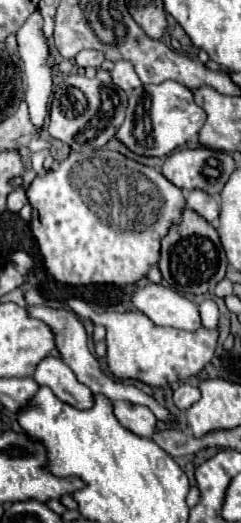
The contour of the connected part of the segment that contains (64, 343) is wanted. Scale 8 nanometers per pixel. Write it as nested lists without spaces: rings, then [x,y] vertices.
[[[30,306],[28,312],[30,312],[30,316],[46,322],[46,324],[52,328],[52,332],[56,334],[56,348],[58,348],[58,352],[60,352],[60,356],[62,356],[62,362],[72,368],[72,372],[76,374],[76,378],[78,378],[82,384],[86,384],[86,386],[92,390],[92,394],[102,394],[102,396],[106,396],[106,398],[110,398],[110,400],[128,400],[128,402],[132,402],[132,404],[144,404],[144,406],[148,406],[148,408],[154,412],[154,416],[156,416],[158,420],[172,422],[170,412],[168,412],[166,408],[162,408],[152,396],[144,394],[142,390],[138,390],[138,388],[132,386],[132,384],[116,382],[116,380],[108,378],[106,374],[102,374],[96,356],[92,356],[90,350],[88,350],[88,346],[86,346],[86,344],[88,344],[86,330],[84,330],[82,322],[76,318],[76,314],[74,314],[72,310],[68,310],[68,308],[50,310],[50,308],[46,308],[46,306]]]

